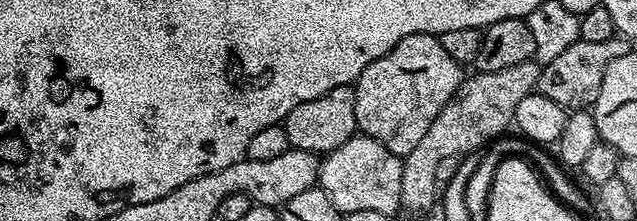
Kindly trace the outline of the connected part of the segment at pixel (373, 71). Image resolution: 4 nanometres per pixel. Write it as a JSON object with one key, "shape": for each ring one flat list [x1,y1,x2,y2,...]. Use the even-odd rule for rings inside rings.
{"shape":[[412,35,403,37,391,53,379,57,379,61,371,61,367,69,357,78,353,87,355,93,355,121,358,132,362,135,369,135,375,141,382,143,393,155,405,156,419,145,427,129,431,129,435,117,443,113,443,105,451,101,451,97,459,90,463,82,462,64,455,61,455,57,450,57,441,44,440,38,435,35]]}

